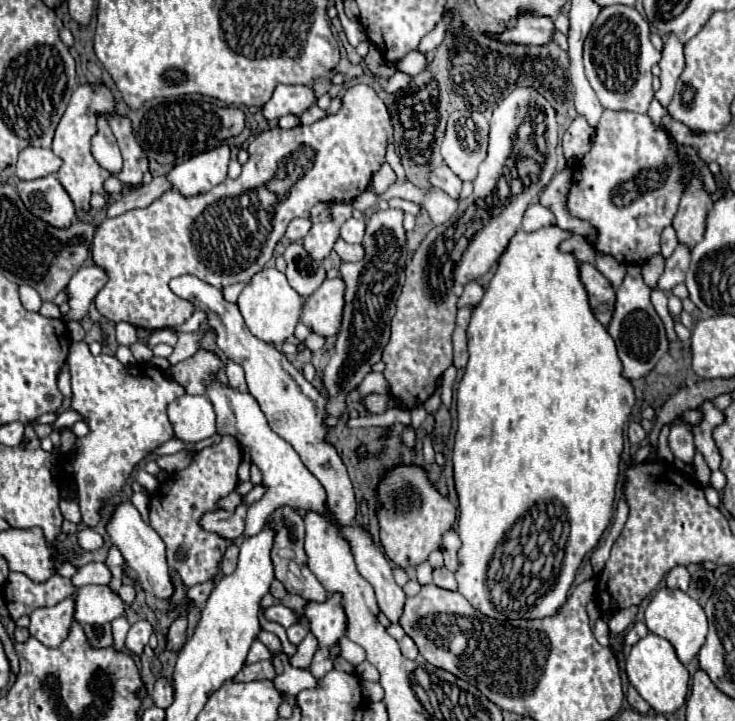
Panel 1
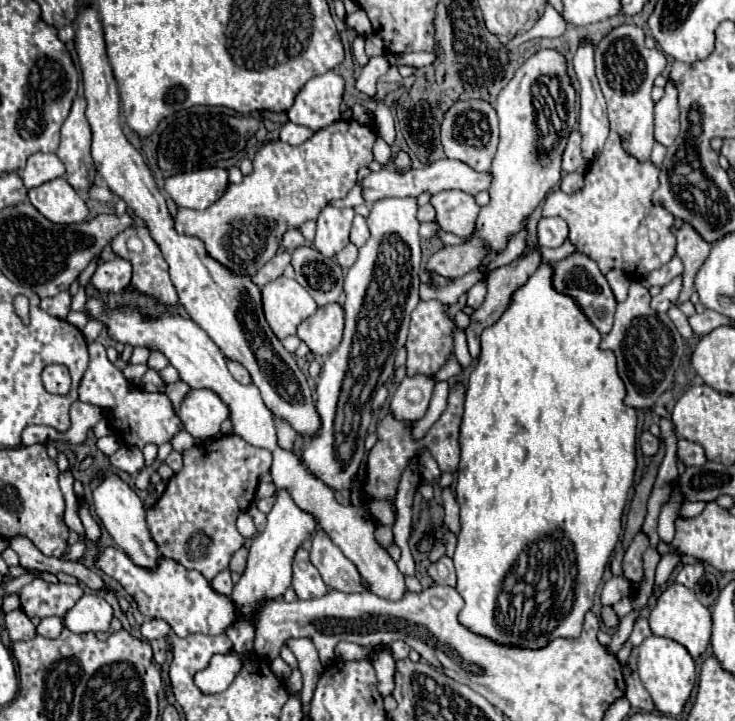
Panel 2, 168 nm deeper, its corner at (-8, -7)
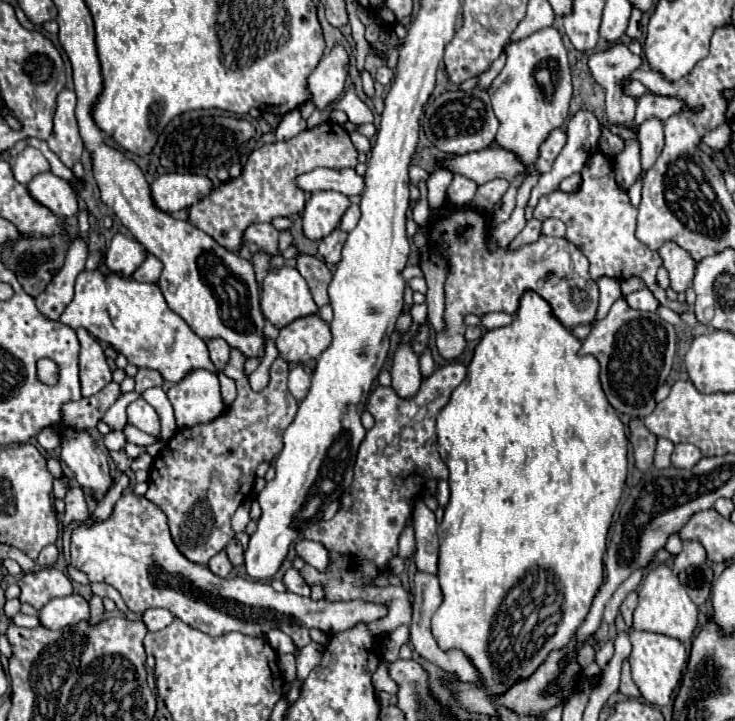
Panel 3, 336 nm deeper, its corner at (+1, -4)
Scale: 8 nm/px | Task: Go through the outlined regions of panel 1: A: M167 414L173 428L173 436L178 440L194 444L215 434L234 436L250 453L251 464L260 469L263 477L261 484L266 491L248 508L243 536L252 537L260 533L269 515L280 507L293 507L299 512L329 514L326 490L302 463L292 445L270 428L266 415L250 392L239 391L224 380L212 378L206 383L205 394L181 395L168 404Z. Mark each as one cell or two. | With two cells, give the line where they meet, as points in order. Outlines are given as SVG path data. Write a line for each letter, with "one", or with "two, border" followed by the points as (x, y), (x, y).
A: two, border (205, 394), (214, 410), (216, 433)

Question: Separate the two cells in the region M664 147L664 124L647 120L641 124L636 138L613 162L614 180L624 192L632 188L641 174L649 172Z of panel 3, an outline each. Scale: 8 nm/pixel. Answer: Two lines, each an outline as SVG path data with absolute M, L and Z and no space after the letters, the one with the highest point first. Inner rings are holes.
M659 120L645 121L644 124L641 124L636 139L640 150L642 174L644 174L653 167L663 150L664 124Z
M633 138L633 145L631 145L631 141L627 143L627 148L617 157L612 166L614 180L624 192L628 192L628 189L632 188L632 185L642 174L640 150L636 138Z

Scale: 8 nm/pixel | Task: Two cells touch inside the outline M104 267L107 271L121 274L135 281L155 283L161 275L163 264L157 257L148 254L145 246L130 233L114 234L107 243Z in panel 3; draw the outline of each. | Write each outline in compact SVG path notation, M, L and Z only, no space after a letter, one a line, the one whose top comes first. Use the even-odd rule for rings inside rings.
M130 233L114 234L107 243L107 252L104 255L104 267L107 271L121 274L124 278L132 278L133 273L148 257L148 251L137 238Z
M148 254L147 259L136 269L136 273L133 273L132 278L135 281L155 283L158 282L162 269L163 264L161 264L161 261L157 257Z

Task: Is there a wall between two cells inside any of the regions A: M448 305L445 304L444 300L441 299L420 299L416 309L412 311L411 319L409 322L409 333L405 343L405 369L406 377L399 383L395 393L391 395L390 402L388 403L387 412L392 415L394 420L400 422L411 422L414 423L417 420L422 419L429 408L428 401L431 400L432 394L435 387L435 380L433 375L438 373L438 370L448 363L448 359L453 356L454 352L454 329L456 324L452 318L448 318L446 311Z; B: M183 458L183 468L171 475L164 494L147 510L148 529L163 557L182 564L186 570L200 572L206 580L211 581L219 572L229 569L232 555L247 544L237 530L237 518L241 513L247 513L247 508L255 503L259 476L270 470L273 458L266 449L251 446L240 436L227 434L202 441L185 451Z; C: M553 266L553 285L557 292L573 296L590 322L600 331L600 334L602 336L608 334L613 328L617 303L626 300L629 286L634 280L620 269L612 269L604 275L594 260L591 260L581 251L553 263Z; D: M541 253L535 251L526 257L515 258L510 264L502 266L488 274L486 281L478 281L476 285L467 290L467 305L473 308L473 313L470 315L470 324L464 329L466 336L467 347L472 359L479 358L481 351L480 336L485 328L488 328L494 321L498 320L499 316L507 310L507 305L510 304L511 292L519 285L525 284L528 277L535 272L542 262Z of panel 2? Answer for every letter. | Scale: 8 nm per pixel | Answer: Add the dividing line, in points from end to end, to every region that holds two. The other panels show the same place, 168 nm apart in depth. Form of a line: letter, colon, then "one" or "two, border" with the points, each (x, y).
A: two, border (406, 377), (417, 374), (427, 374), (432, 377)
B: one
C: two, border (605, 275), (604, 277), (617, 302)
D: two, border (485, 281), (485, 295), (481, 304), (473, 309)

